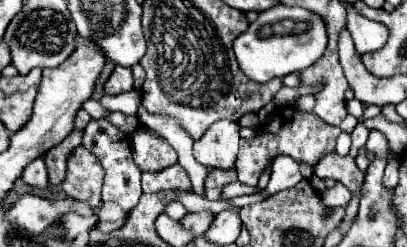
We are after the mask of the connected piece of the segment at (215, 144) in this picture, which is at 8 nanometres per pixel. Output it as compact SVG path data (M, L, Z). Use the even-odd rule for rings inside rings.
M218 120L196 142L196 160L206 168L232 168L238 154L240 124Z

